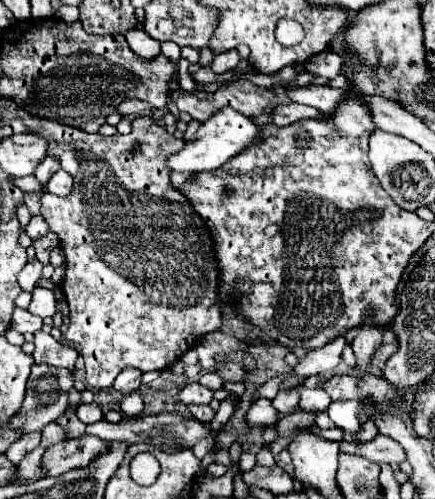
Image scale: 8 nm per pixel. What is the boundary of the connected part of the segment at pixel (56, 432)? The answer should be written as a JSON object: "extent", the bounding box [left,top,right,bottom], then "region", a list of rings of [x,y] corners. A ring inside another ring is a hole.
{"extent":[41,424,65,448],"region":[[[49,424],[49,426],[43,428],[43,432],[41,432],[41,446],[43,448],[49,448],[49,446],[57,444],[59,440],[65,440],[65,430],[63,428],[59,428],[57,424]]]}

